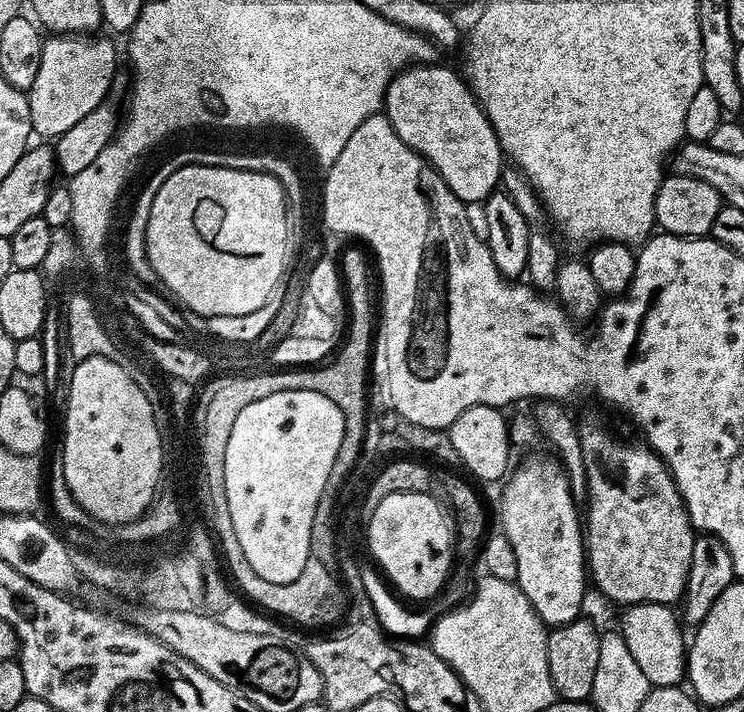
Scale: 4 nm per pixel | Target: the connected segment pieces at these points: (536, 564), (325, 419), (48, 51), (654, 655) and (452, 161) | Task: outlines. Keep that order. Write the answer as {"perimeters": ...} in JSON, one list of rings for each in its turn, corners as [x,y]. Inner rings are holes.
{"perimeters":[[[[555,459],[552,460],[528,460],[516,473],[513,471],[507,477],[503,485],[504,493],[500,496],[501,525],[499,524],[504,536],[510,538],[510,546],[514,546],[515,558],[518,559],[515,583],[518,584],[527,601],[534,606],[540,620],[550,628],[569,624],[581,617],[580,610],[586,586],[588,587],[586,532],[582,527],[582,516],[581,513],[580,516],[576,513],[578,504],[572,498],[567,475],[562,471],[561,465]]],[[[287,388],[278,394],[270,394],[270,398],[258,398],[258,402],[250,402],[238,418],[234,418],[234,430],[230,430],[230,442],[226,445],[226,502],[230,506],[230,522],[234,522],[234,534],[238,536],[238,546],[242,546],[242,554],[246,554],[246,562],[254,566],[254,574],[258,578],[266,578],[266,582],[285,584],[294,582],[298,574],[302,574],[302,566],[306,566],[306,558],[310,554],[310,530],[314,522],[314,514],[318,510],[318,502],[322,498],[322,490],[326,490],[326,482],[330,478],[330,470],[334,470],[334,458],[338,458],[338,446],[342,446],[344,437],[345,409],[334,406],[330,398],[322,394],[314,394],[314,390],[305,388]]],[[[52,34],[42,46],[42,63],[34,86],[26,95],[30,102],[32,130],[37,137],[55,138],[82,122],[90,110],[101,107],[116,76],[116,48],[101,34]]],[[[640,603],[627,605],[621,612],[618,630],[633,655],[634,662],[641,667],[642,674],[653,687],[677,687],[687,673],[687,639],[683,636],[679,617],[671,605]]],[[[443,63],[417,64],[393,76],[384,95],[383,115],[388,117],[394,134],[406,142],[419,156],[423,156],[446,182],[448,189],[464,201],[465,205],[479,204],[501,187],[501,173],[506,168],[506,157],[500,151],[500,143],[494,134],[494,126],[481,110],[476,95],[468,87],[459,71],[443,68]]]]}

